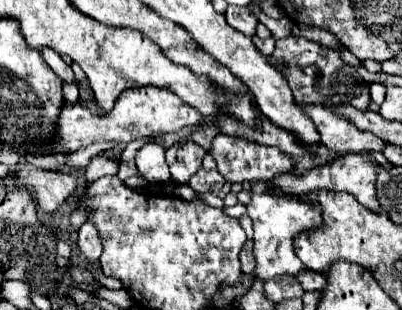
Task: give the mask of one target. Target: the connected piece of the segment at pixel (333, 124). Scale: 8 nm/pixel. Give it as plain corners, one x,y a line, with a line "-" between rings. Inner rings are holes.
296,105
302,113
306,113
320,133
320,141
328,145
328,149
344,155
344,153
360,153
360,151
382,151
384,141
380,141
372,133
364,133
356,129
350,121
328,113
328,109
320,105

